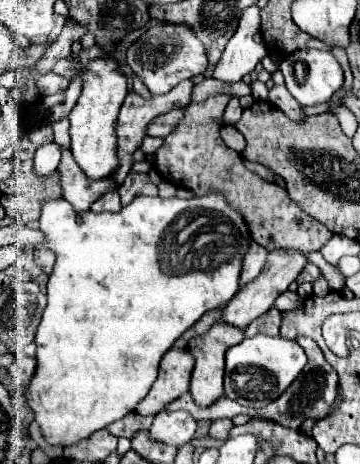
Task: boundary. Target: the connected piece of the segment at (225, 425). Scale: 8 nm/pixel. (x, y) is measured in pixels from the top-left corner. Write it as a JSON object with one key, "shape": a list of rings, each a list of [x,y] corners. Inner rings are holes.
{"shape":[[[213,420],[211,422],[211,428],[209,428],[209,438],[215,438],[215,440],[225,440],[229,436],[229,430],[231,430],[231,420]]]}

